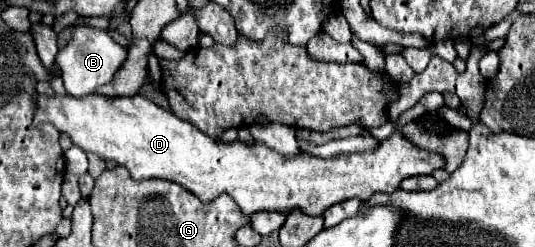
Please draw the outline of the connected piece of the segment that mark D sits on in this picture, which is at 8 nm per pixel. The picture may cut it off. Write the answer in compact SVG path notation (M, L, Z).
M99 93L83 97L39 95L33 123L39 125L45 121L67 133L83 151L125 165L133 179L155 177L175 181L195 193L203 203L211 203L221 193L227 193L245 215L257 211L291 213L293 209L305 215L323 215L323 211L335 203L351 197L365 203L377 191L391 193L399 189L401 181L407 177L431 175L437 169L445 169L443 155L413 145L401 131L381 139L373 151L341 153L329 159L305 151L295 157L285 157L261 141L253 145L241 141L221 143L191 121L175 117L143 95L115 99L105 99Z

